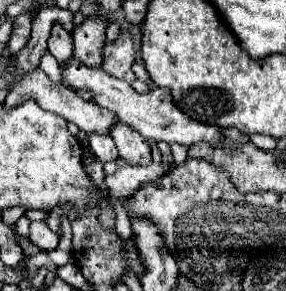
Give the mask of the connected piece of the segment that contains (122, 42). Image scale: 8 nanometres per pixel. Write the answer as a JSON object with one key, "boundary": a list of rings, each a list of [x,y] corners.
{"boundary":[[[122,30],[120,36],[112,44],[104,46],[102,70],[114,78],[120,78],[120,80],[126,80],[128,84],[132,84],[136,80],[136,74],[130,70],[134,56],[136,56],[136,52],[132,48],[132,38],[130,38],[128,30]]]}

